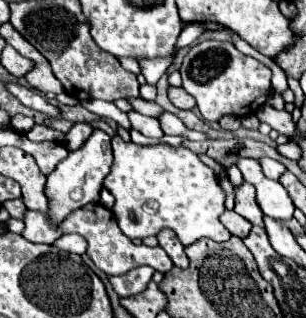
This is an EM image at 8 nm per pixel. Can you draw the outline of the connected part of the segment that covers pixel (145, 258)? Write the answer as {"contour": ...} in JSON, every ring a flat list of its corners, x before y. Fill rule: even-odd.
{"contour":[[89,203,77,211,71,211,61,223,55,225,63,235,67,233,79,233,87,239,87,255,91,257,91,261,107,275,123,275,127,271,131,271,137,265,149,265,155,271,167,273,173,267,173,261,169,259,169,255,165,255,163,247,147,247,147,245,135,245,127,235,123,235,123,231,119,229,115,215,111,213,111,209,107,209,101,203]]}

